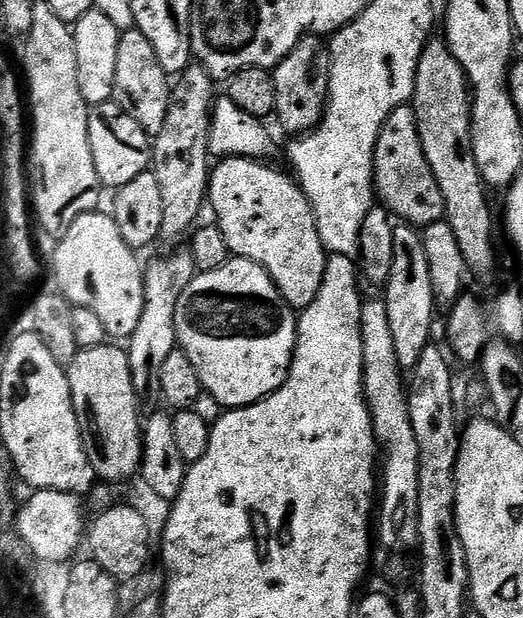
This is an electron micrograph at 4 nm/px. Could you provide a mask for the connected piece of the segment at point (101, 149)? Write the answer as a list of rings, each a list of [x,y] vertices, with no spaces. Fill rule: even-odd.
[[[109,101],[91,108],[88,117],[90,149],[94,153],[94,169],[106,188],[119,189],[149,170],[154,159],[154,143],[142,125],[119,102]]]

